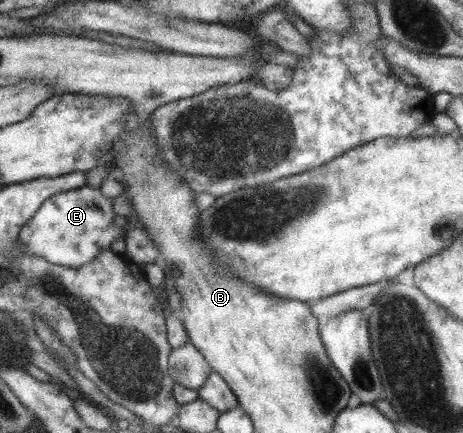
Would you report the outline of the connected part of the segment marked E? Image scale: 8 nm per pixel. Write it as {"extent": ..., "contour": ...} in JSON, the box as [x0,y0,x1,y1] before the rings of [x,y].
{"extent":[17,184,124,270],"contour":[[[86,184],[48,197],[32,218],[20,227],[17,241],[22,253],[31,253],[48,263],[76,270],[92,261],[101,251],[110,249],[114,239],[124,239],[124,226],[113,224],[116,217],[112,200],[103,197],[98,188],[93,189]]]}

